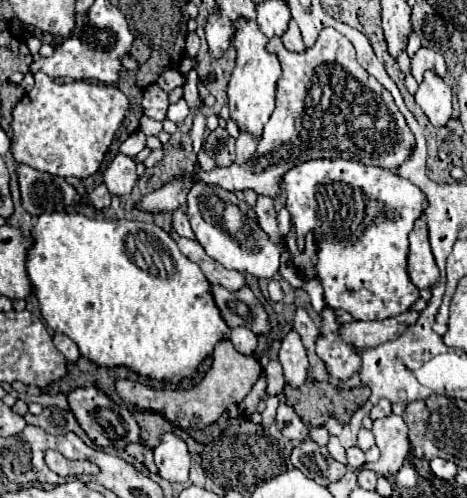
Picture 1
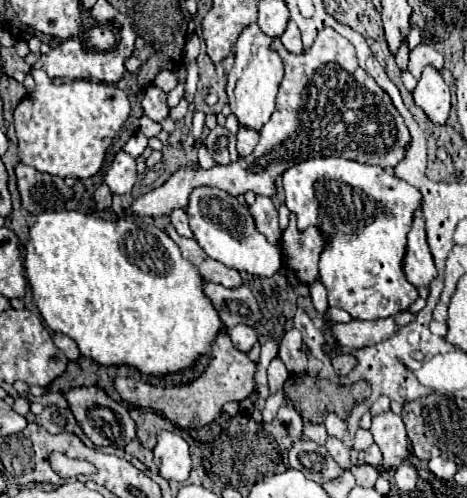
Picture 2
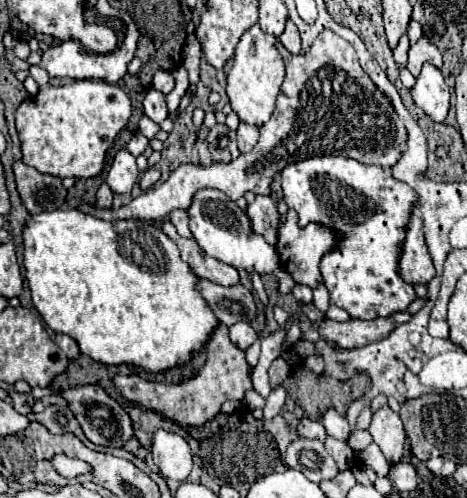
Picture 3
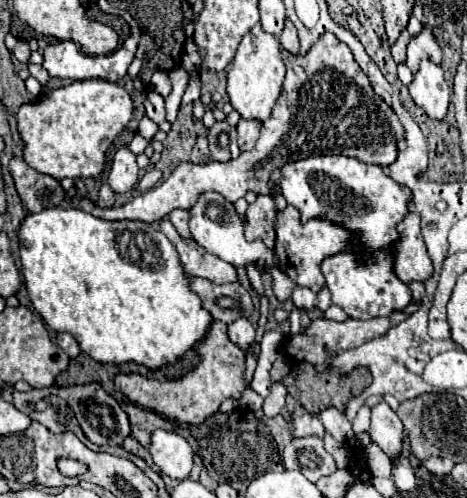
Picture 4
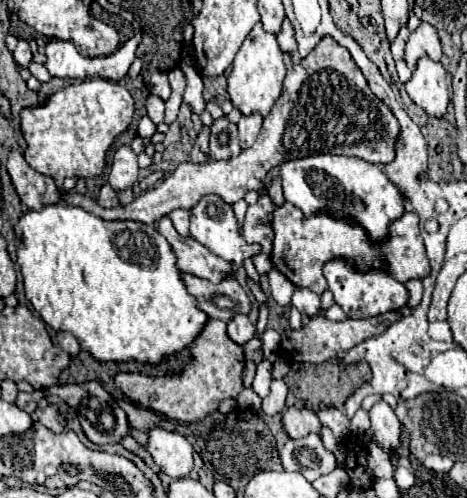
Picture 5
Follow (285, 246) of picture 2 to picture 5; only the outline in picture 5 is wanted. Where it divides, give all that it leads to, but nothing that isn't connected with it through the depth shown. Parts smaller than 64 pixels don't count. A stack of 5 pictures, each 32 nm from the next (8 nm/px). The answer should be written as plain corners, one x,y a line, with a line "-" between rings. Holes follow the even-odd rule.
288,202
282,208
274,210
272,230
276,234
274,250
272,250
272,264
284,276
288,276
296,286
310,288
316,294
322,294
328,288
326,280
322,276
322,266
328,260
338,258
338,256
348,258
358,270
386,266
388,272
398,282
408,282
412,278
422,280
430,272
430,264
428,264
428,256
424,252
424,242
420,236
416,212
406,212
400,220
396,220
390,228
390,238
382,244
372,244
368,240
366,232
352,220
336,220
326,212
304,218
302,212

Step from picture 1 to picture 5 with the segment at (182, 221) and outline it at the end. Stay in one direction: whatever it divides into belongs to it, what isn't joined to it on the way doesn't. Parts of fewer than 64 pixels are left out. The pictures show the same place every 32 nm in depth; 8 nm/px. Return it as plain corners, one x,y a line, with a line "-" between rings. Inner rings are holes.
174,210
168,214
168,218
172,220
174,228
178,230
180,236
190,236
188,234
188,222
190,222
190,212
188,210

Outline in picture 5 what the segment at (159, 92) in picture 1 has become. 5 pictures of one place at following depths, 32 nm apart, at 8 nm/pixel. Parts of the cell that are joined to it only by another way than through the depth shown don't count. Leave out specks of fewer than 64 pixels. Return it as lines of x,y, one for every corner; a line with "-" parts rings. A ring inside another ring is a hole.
150,94
146,100
146,110
148,110
148,116
164,116
164,100

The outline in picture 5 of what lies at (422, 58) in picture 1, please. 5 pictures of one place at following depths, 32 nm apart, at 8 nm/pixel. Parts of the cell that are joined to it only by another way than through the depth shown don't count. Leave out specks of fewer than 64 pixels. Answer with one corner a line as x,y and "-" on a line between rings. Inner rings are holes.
422,22
420,28
416,32
412,32
410,38
408,38
404,60
406,60
410,70
416,68
420,56
428,56
436,62
440,62
440,58
442,58
442,46
440,46
436,28
428,22

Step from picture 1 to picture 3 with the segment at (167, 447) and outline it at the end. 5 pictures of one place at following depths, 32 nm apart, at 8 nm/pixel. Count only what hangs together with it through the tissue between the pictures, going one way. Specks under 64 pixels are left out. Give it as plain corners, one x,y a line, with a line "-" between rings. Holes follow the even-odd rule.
158,430
154,434
152,456
154,456
154,464
160,468
160,474
164,478
184,482
192,470
190,446
182,436
174,432

